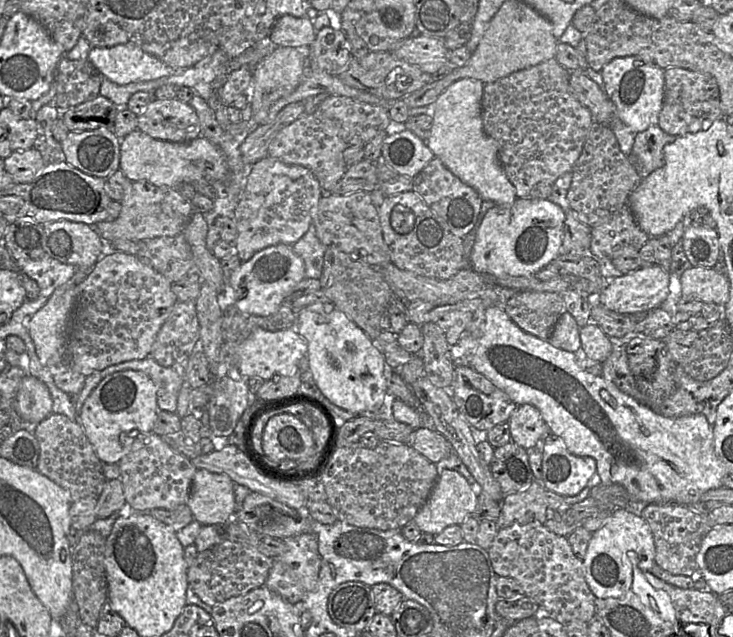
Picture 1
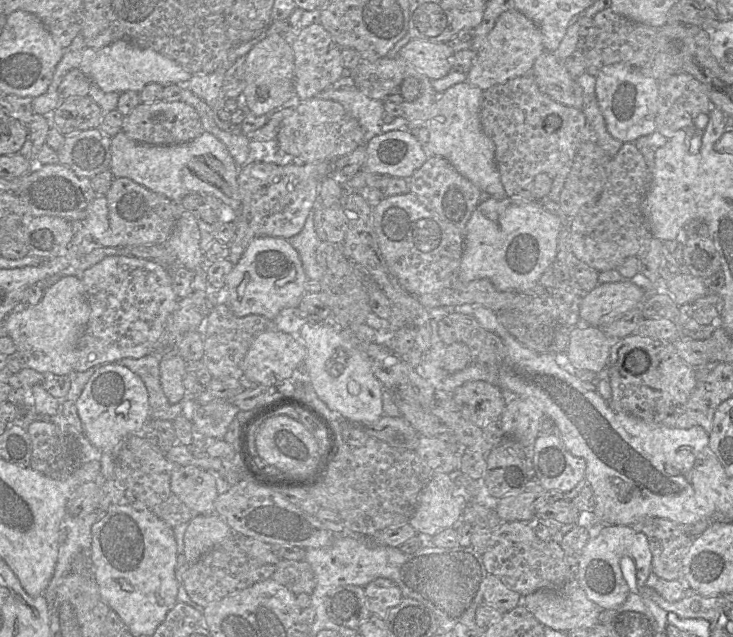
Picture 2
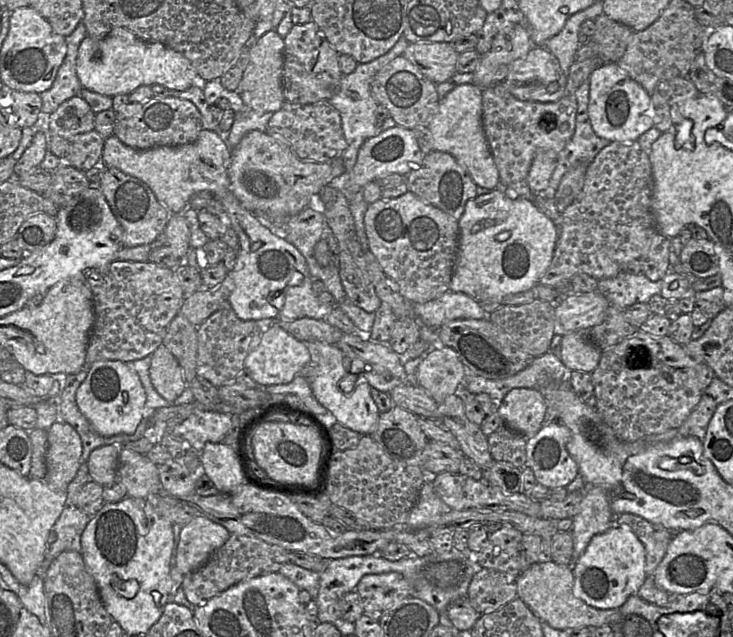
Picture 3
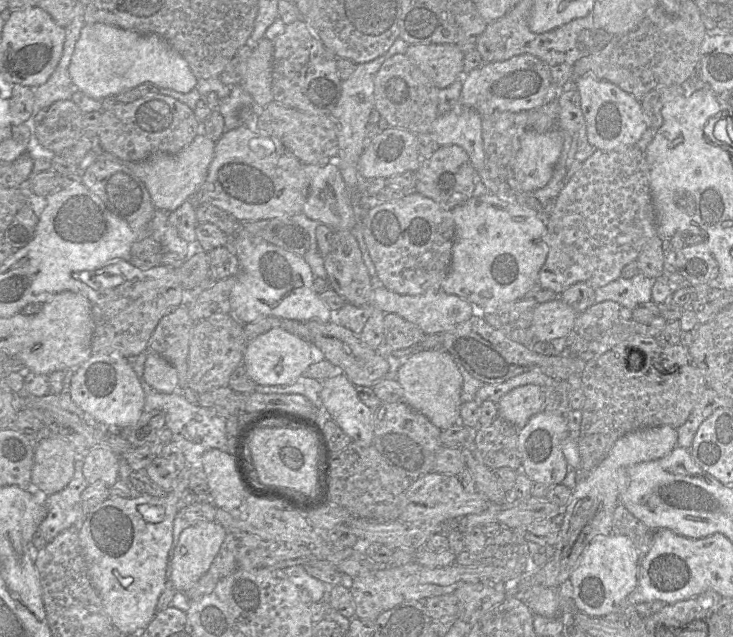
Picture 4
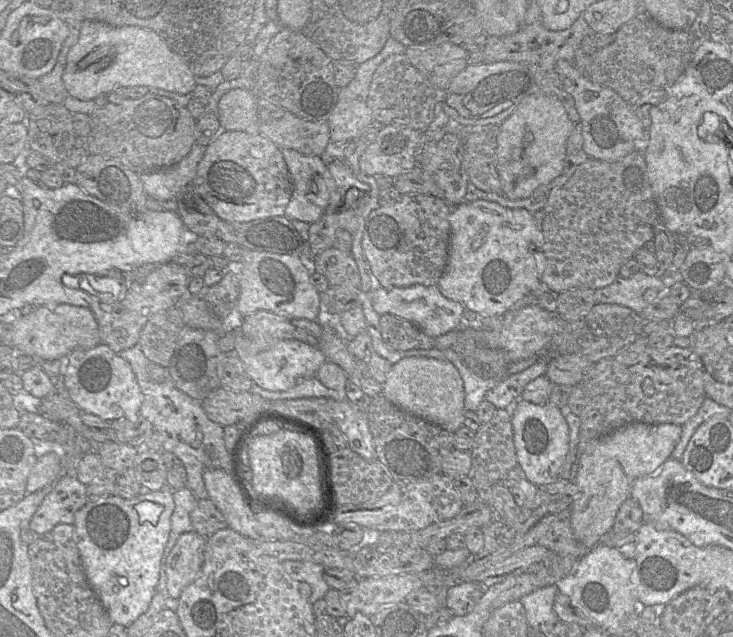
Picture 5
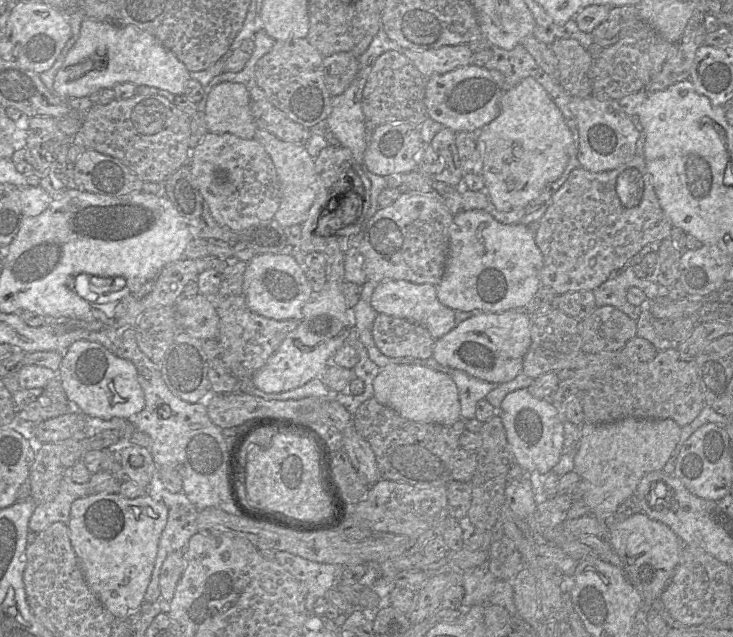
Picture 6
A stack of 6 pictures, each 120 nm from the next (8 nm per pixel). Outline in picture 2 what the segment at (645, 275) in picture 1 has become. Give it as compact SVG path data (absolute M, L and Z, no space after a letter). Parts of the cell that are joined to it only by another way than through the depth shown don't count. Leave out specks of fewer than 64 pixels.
M631 280L599 283L582 298L579 324L601 328L621 317L629 310L640 307L640 304L644 299L645 290Z

